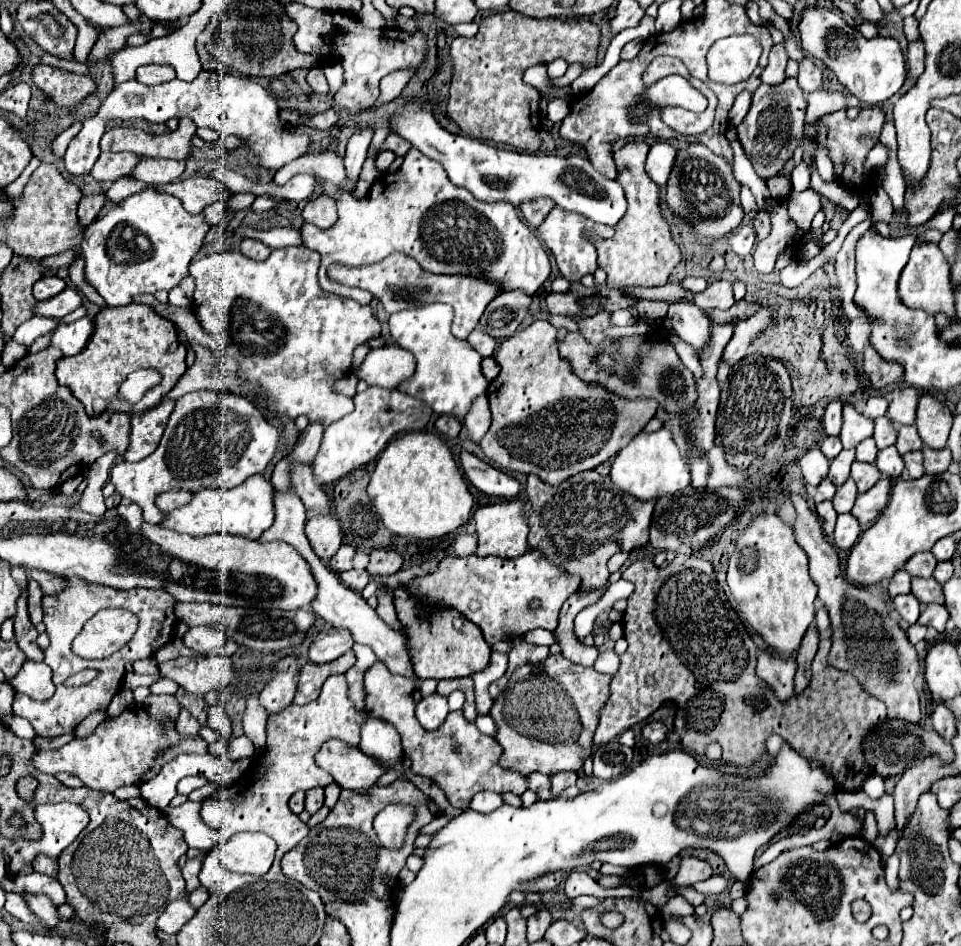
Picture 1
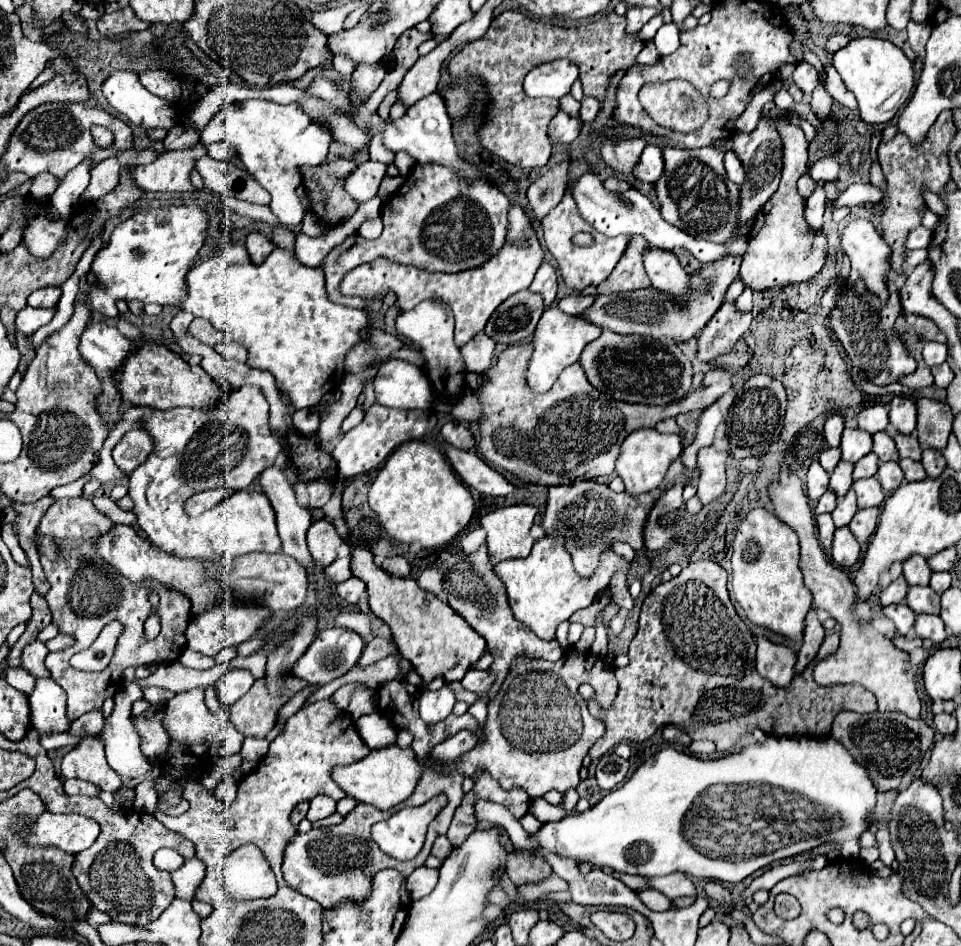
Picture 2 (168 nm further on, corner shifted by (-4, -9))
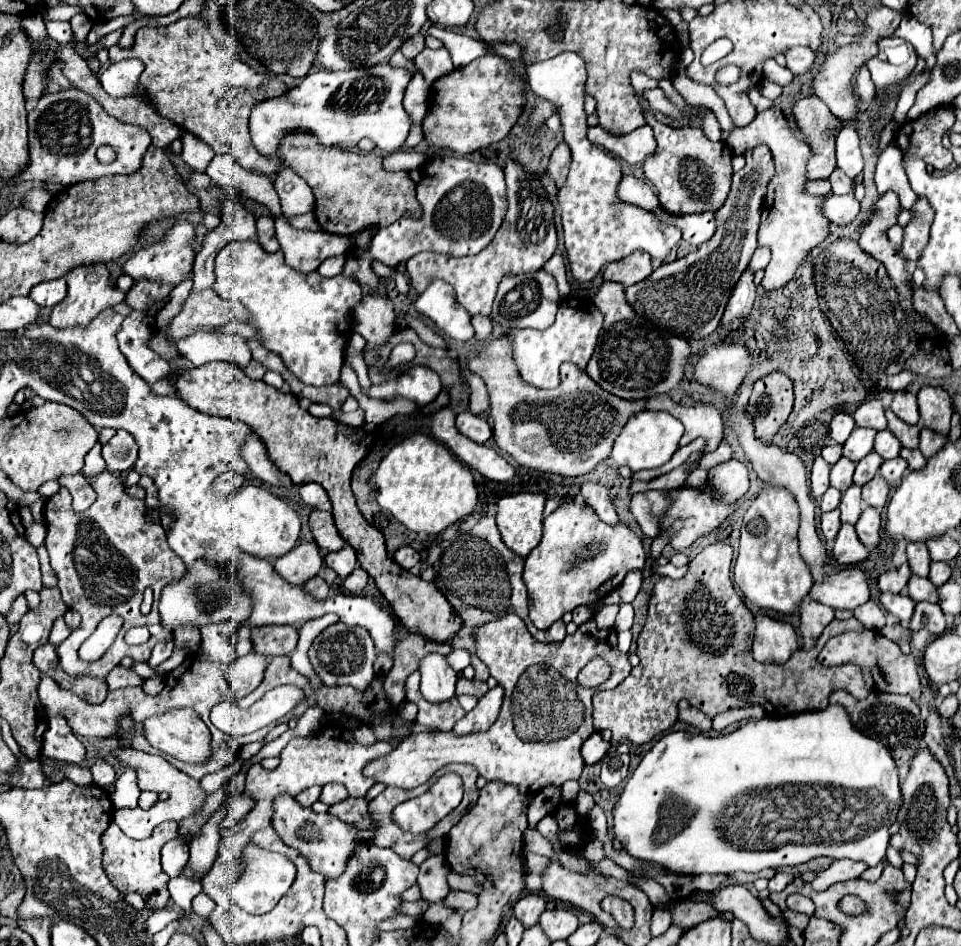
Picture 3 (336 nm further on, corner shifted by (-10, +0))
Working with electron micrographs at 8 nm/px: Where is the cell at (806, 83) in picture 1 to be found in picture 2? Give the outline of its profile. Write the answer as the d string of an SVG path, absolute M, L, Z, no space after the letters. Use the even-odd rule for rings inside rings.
M800 62L794 68L792 82L808 96L808 94L812 94L812 90L818 84L818 70L812 64L808 64L808 62Z

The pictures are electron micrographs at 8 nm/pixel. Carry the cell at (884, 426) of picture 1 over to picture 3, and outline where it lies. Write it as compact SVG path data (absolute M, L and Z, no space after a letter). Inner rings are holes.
M888 429L878 431L876 443L874 443L874 451L876 451L882 459L894 459L894 457L898 457L898 455L900 455L900 449L902 449L900 441L898 441Z

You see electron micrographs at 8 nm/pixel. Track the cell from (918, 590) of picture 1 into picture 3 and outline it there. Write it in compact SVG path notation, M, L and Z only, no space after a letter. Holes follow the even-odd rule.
M912 575L910 577L910 583L906 587L906 593L908 597L912 597L916 603L918 601L930 601L930 603L938 603L938 589L930 583L930 579L924 579L924 577L916 577Z

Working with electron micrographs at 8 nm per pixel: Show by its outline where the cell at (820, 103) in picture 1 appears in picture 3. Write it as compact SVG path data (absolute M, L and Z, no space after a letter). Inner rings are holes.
M768 109L764 113L758 113L748 125L734 129L728 135L726 143L728 147L734 147L734 155L742 155L744 149L756 147L758 143L766 143L774 155L776 175L774 179L770 179L774 199L768 209L768 217L760 221L758 245L768 247L772 251L772 259L768 267L764 269L762 287L780 289L798 273L798 269L802 267L806 257L812 253L812 249L818 247L830 233L830 221L820 211L826 197L806 193L806 183L808 183L806 165L812 155L812 149L804 141L800 141L796 129L792 127L792 123L786 119L786 115L780 109Z

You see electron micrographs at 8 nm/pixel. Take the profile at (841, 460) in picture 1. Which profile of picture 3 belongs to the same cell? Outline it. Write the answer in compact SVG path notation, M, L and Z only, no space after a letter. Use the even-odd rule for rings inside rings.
M842 457L838 463L834 463L832 471L830 471L830 485L838 491L846 491L852 485L852 475L854 475L854 467L856 463Z

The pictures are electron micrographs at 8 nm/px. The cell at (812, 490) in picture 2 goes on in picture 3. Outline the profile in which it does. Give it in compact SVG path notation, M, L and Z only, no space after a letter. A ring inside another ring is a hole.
M816 457L814 465L812 465L812 473L810 473L810 483L812 483L810 491L816 501L820 501L822 495L826 493L826 489L830 487L828 475L830 475L830 465L822 457Z

